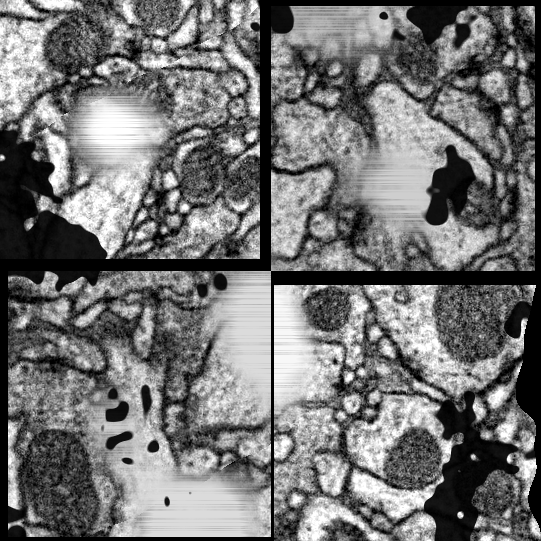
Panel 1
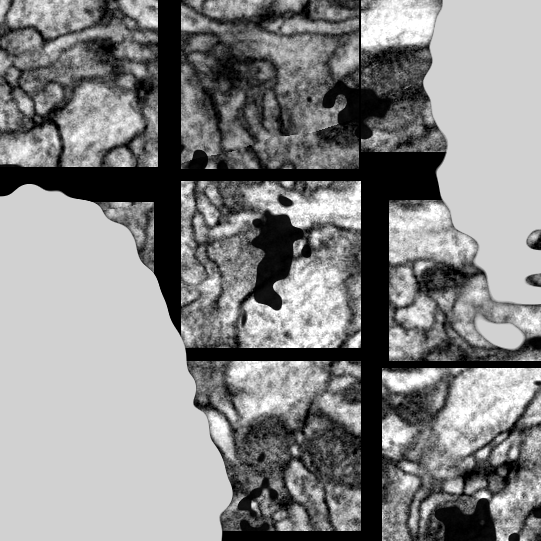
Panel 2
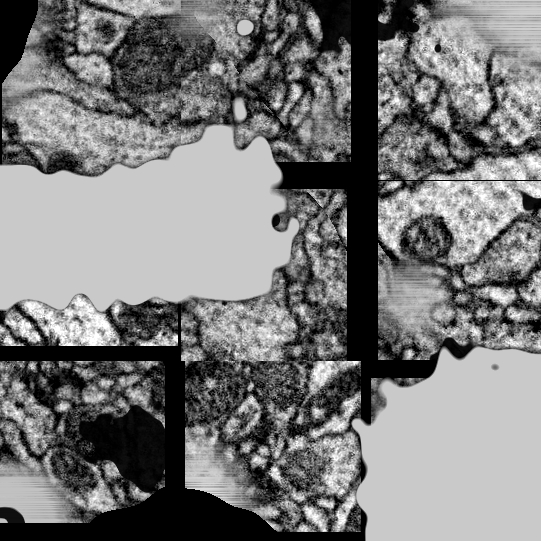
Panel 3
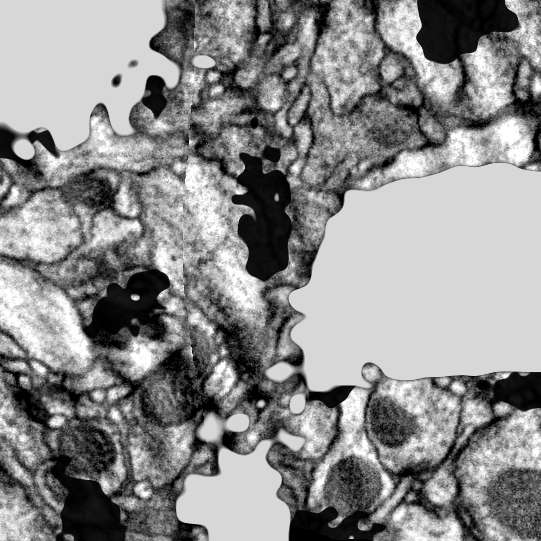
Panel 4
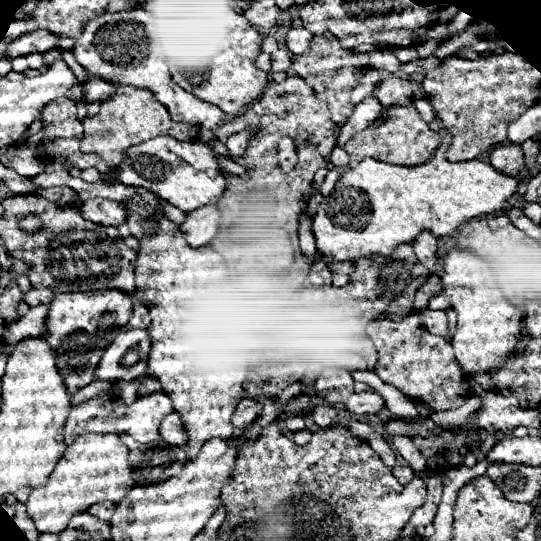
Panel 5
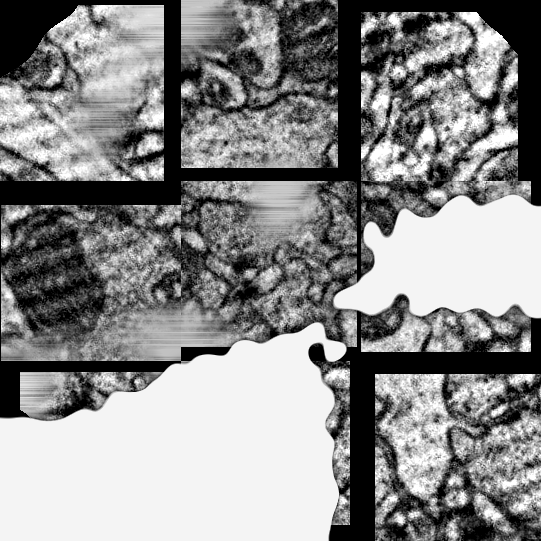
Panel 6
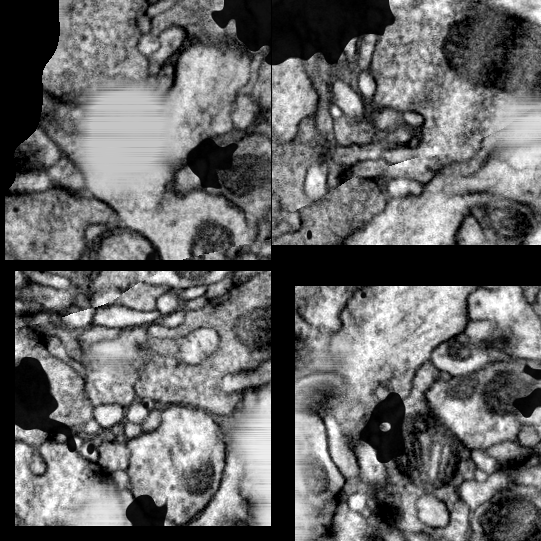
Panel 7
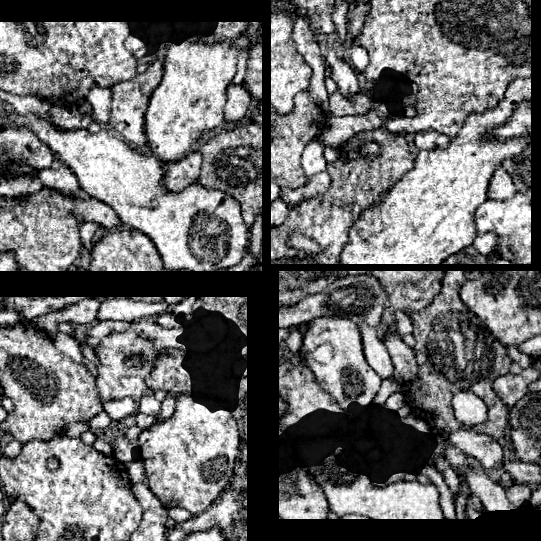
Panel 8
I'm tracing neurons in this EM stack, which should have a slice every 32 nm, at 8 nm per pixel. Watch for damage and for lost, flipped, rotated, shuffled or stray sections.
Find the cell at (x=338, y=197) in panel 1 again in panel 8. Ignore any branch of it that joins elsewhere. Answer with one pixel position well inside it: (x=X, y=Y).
(x=129, y=99)

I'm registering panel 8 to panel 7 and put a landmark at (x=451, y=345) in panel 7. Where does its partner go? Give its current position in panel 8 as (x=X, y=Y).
(x=461, y=257)

